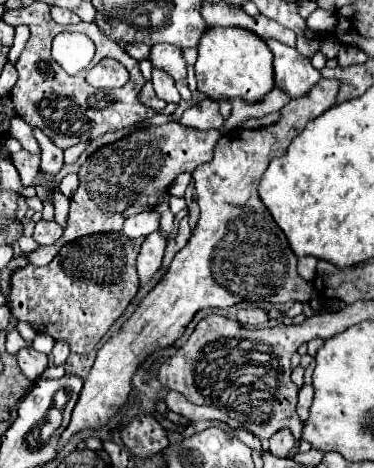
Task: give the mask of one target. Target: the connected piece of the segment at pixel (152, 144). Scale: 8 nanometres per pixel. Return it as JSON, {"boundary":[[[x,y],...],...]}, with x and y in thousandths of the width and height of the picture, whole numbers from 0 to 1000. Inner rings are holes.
{"boundary":[[[741,186],[693,220],[650,220],[628,216],[618,250],[602,256],[596,276],[564,276],[559,280],[527,280],[500,276],[479,263],[441,263],[430,271],[393,271],[377,280],[356,280],[345,293],[270,314],[259,327],[249,327],[222,357],[211,361],[211,404],[190,421],[184,442],[184,472],[163,502],[163,511],[147,524],[104,528],[94,541],[72,545],[78,562],[88,566],[131,566],[142,549],[158,541],[168,524],[184,515],[243,502],[243,498],[275,498],[275,494],[324,494],[329,472],[345,459],[366,459],[382,451],[404,451],[420,434],[420,421],[436,421],[452,404],[452,395],[468,387],[484,370],[516,370],[527,353],[559,344],[570,335],[570,318],[580,297],[618,280],[639,274],[650,259],[671,250],[698,250],[730,237],[751,237],[757,224],[773,216],[773,203]]]}

